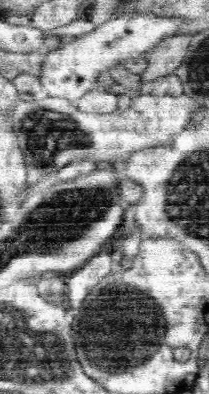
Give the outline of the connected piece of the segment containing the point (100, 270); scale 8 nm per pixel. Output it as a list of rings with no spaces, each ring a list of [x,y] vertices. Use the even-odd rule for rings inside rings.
[[[98,252],[80,268],[80,272],[68,278],[66,286],[68,286],[70,308],[80,308],[86,294],[90,294],[93,288],[112,272],[114,264],[116,262],[110,262],[110,256],[106,252]]]

